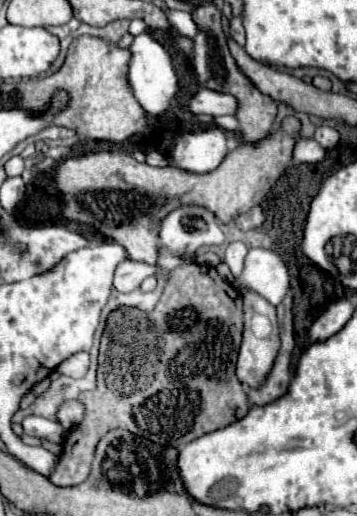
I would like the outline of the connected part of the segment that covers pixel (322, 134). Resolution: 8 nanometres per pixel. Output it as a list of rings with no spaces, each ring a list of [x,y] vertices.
[[[320,125],[320,127],[316,127],[316,133],[314,133],[314,139],[324,147],[324,149],[330,149],[330,147],[334,147],[336,143],[338,143],[338,139],[340,139],[340,135],[338,135],[338,131],[334,129],[334,127],[328,127],[328,125]]]

